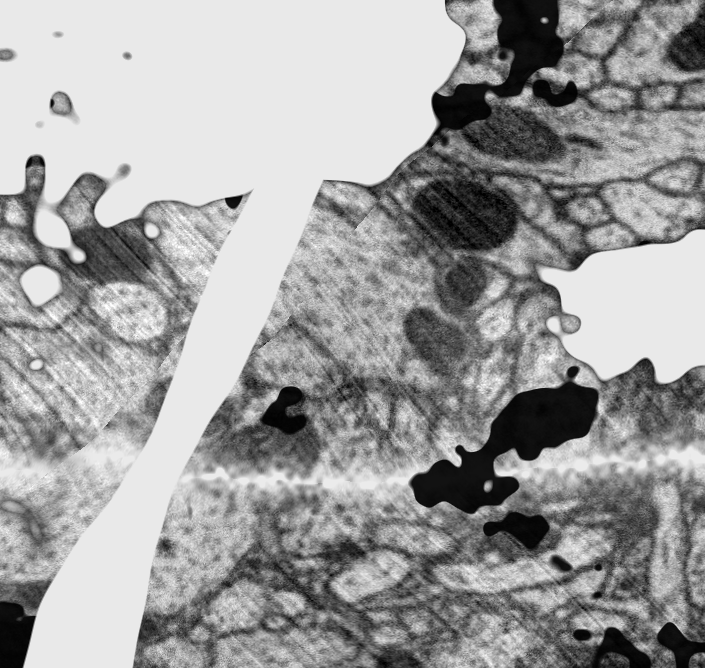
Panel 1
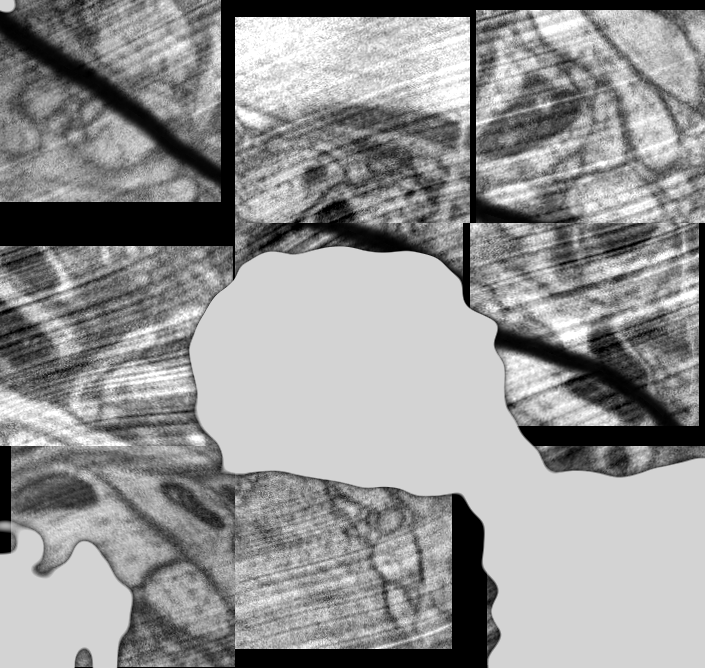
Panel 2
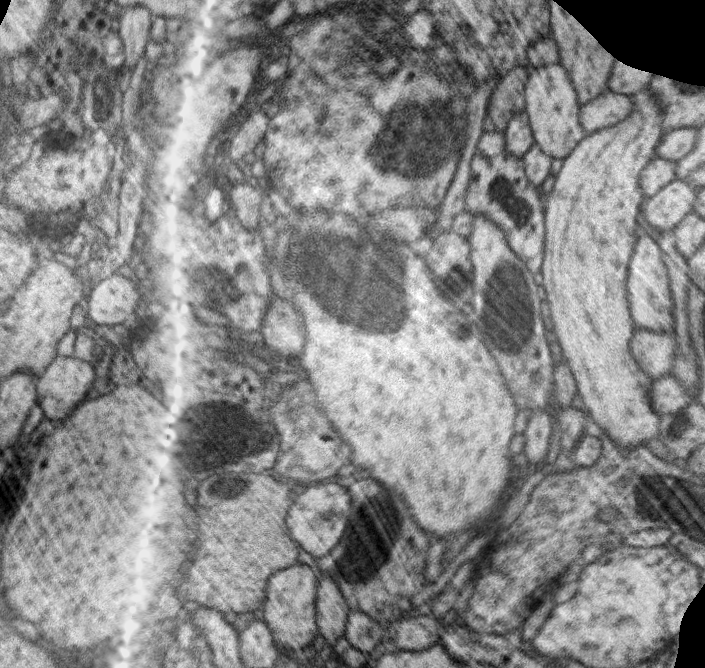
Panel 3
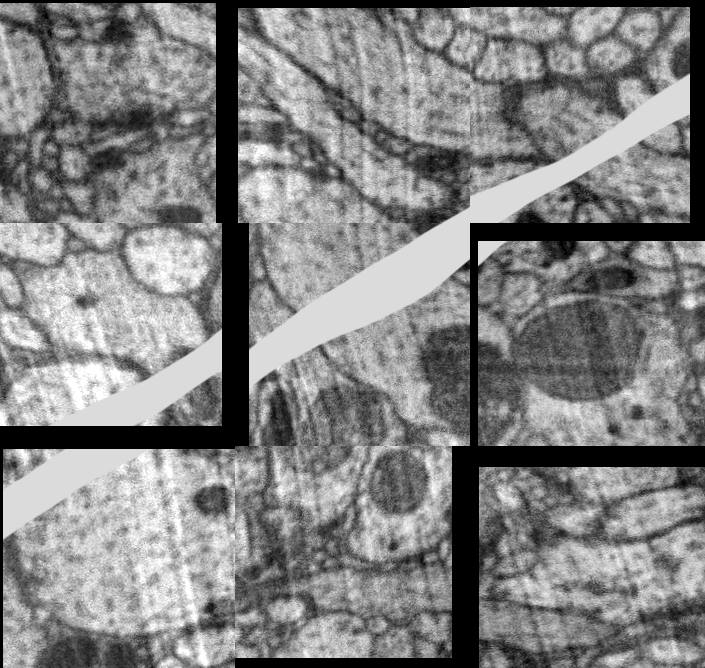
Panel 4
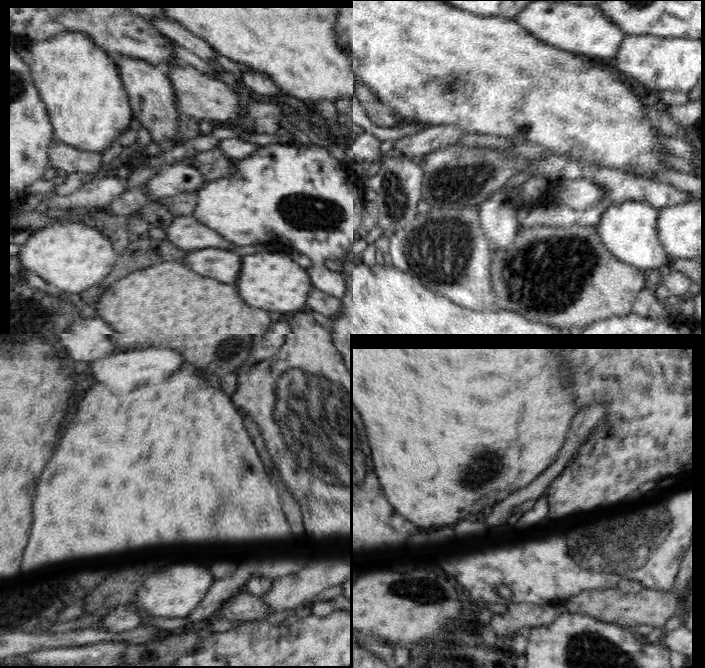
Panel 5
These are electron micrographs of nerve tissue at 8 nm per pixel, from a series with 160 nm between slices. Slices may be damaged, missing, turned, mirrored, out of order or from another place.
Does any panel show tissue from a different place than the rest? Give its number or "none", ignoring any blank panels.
2

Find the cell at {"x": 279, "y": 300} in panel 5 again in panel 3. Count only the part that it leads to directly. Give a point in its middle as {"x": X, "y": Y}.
{"x": 317, "y": 516}

